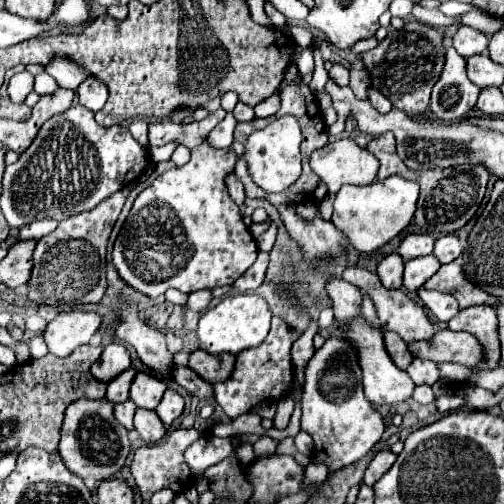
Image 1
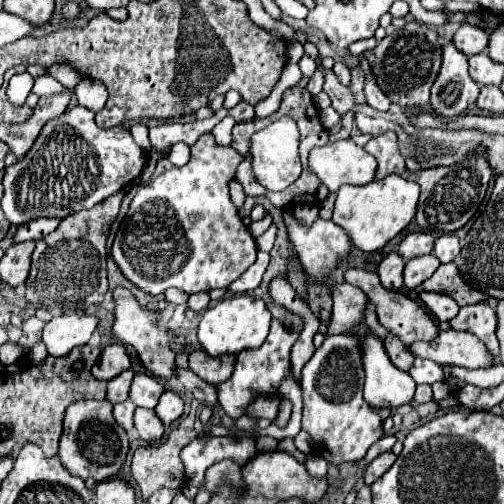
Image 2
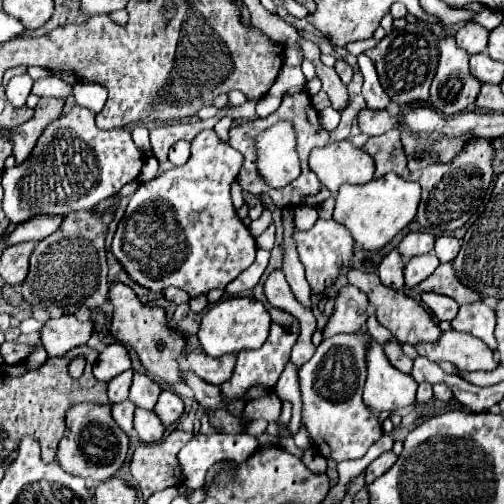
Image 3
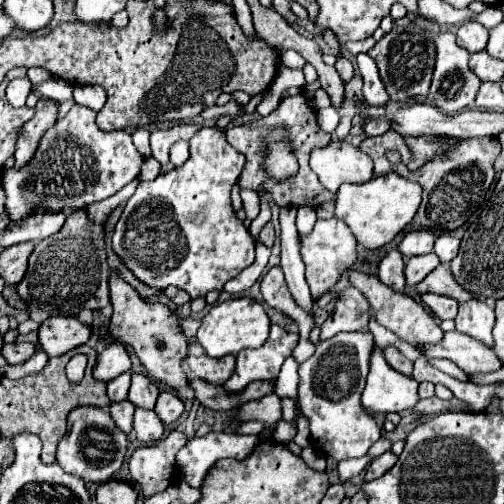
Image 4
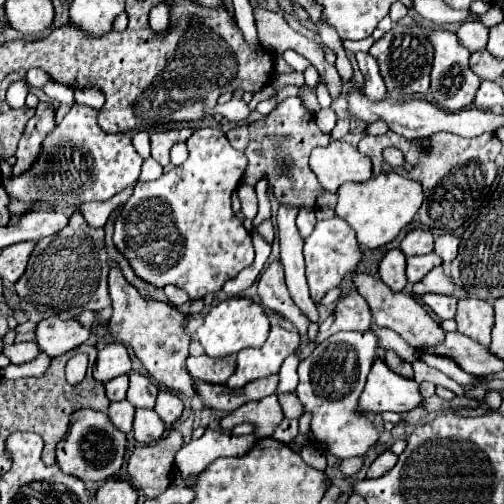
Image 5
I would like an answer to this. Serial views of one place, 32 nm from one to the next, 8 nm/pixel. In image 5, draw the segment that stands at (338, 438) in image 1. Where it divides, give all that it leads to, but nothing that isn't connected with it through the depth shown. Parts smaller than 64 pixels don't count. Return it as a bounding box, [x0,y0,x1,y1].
[298,332,384,458]

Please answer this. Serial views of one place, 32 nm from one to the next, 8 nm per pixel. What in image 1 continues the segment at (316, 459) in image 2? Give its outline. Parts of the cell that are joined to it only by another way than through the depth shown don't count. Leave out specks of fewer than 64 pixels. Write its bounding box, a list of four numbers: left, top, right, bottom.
[305,459,328,485]

